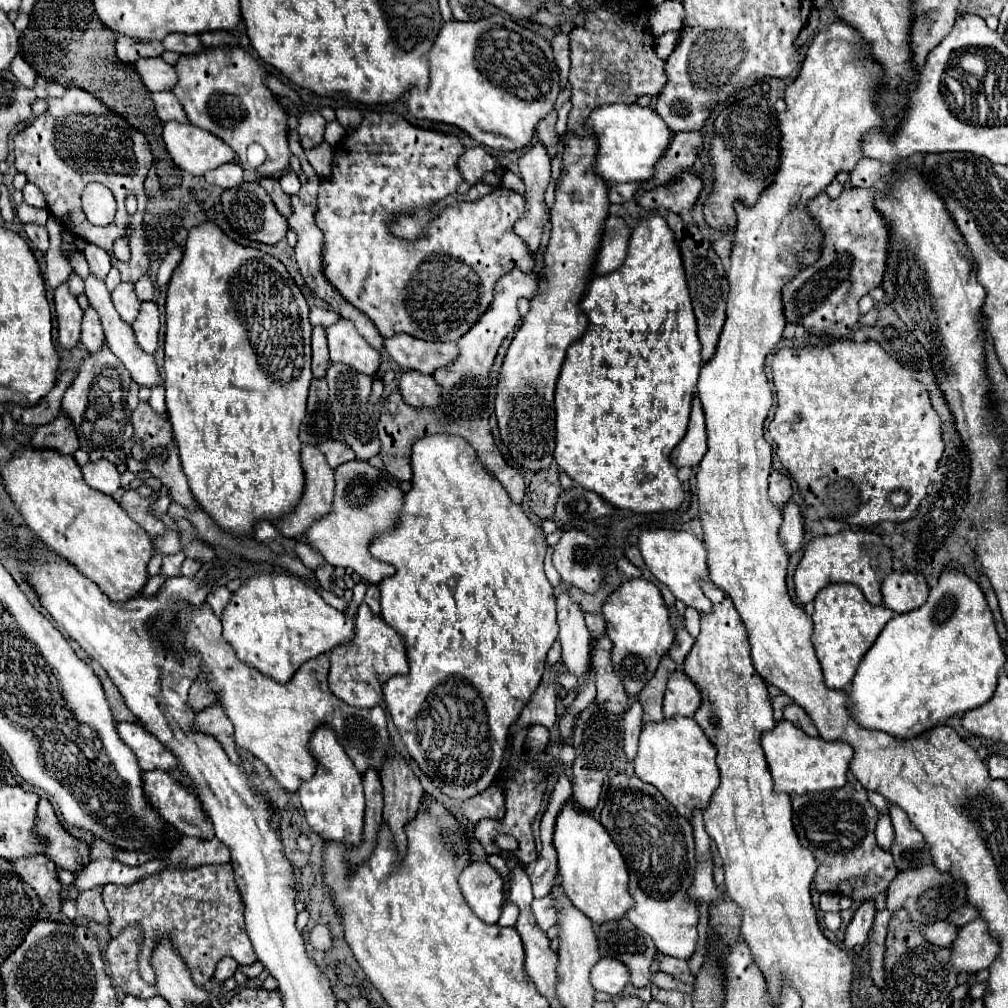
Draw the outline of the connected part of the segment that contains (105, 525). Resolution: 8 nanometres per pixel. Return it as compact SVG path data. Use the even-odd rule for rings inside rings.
M25 445L19 455L13 455L13 459L3 465L1 475L9 497L29 529L49 549L95 581L111 601L123 603L143 591L149 577L147 563L155 553L151 537L113 497L87 487L73 455L63 457Z

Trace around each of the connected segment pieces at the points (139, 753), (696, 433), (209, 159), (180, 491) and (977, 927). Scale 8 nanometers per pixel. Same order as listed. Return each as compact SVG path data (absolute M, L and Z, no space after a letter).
M117 723L117 733L123 739L123 743L127 747L131 747L131 751L135 753L137 763L143 771L151 771L151 769L169 771L169 769L179 767L175 755L171 751L167 751L155 739L155 735L145 731L143 725L139 725L139 723Z
M695 395L691 403L691 419L689 419L689 429L685 437L679 441L679 445L671 453L671 463L677 467L695 467L703 455L707 453L707 437L705 437L705 419L703 419L703 409L701 401Z
M165 123L163 141L173 163L191 175L235 161L235 151L227 143L191 123Z
M169 445L167 453L169 453L167 461L161 461L161 457L149 459L147 471L167 487L167 493L173 501L177 501L179 505L183 505L189 511L195 511L197 501L193 499L193 495L189 491L189 485L187 485L187 479L185 479L185 473L181 469L179 451L177 451L175 445Z
M981 917L959 929L951 949L951 963L959 973L977 973L981 969L987 969L1001 951L997 939L989 933L989 927Z

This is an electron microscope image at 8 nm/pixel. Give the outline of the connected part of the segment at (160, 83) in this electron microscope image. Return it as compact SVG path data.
M161 57L139 59L135 63L135 67L149 91L171 91L175 87L175 83L179 81L175 67L167 65Z

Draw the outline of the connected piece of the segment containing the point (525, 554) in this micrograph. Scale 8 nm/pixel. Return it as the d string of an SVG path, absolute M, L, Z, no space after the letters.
M431 435L425 439L419 439L413 445L413 489L405 495L405 503L401 509L401 521L395 527L395 531L377 537L371 543L371 555L379 561L391 563L397 573L393 577L387 577L379 583L381 589L381 617L391 625L405 641L407 649L407 661L409 661L409 675L397 675L385 681L383 685L383 699L389 709L389 715L411 755L411 759L417 763L417 767L427 775L435 787L439 787L445 795L453 799L469 799L479 793L483 793L493 779L497 777L505 751L507 751L507 737L511 725L519 719L525 703L533 695L533 691L539 687L541 675L545 671L547 663L547 651L551 649L553 641L557 639L559 627L557 627L557 609L555 609L555 593L545 577L543 571L543 557L547 551L545 537L539 535L539 529L527 519L523 509L515 503L511 503L505 487L495 479L479 461L469 443L463 443L463 439L453 435Z

